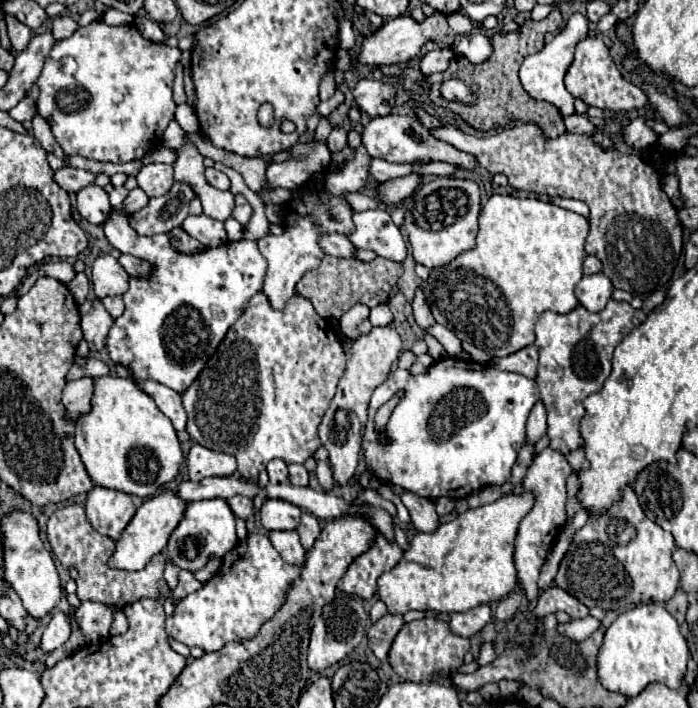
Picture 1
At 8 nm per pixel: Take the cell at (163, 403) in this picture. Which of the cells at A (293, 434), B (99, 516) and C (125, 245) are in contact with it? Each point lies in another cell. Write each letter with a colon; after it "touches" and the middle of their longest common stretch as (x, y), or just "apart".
A: touches (185, 410)
B: apart
C: touches (160, 383)

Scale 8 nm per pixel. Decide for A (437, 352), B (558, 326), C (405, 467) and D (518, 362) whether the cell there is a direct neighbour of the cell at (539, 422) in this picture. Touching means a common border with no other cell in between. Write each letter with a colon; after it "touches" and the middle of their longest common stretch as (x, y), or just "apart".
A: apart
B: touches (546, 415)
C: touches (526, 421)
D: apart

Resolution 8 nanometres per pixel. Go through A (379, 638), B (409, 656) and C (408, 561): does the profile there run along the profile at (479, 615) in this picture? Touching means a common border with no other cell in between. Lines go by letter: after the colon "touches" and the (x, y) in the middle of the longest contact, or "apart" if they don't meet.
A: apart
B: touches (456, 632)
C: touches (471, 608)

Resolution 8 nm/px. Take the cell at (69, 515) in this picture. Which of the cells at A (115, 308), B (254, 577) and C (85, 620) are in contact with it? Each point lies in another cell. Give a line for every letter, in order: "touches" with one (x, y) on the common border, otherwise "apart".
A: apart
B: touches (189, 593)
C: touches (101, 603)

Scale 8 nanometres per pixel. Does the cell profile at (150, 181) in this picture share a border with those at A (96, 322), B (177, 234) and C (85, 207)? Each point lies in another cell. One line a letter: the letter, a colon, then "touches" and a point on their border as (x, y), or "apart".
A: apart
B: apart
C: apart

